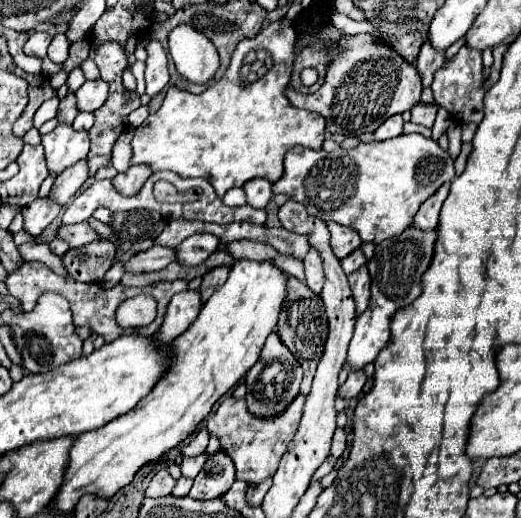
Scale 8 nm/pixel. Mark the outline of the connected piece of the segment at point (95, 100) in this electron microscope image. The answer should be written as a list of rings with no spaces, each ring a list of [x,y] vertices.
[[[101,79],[83,83],[77,89],[77,93],[75,93],[75,97],[77,97],[77,109],[85,111],[85,113],[97,111],[105,103],[105,99],[107,99],[107,89],[109,89],[107,83],[101,81]]]

